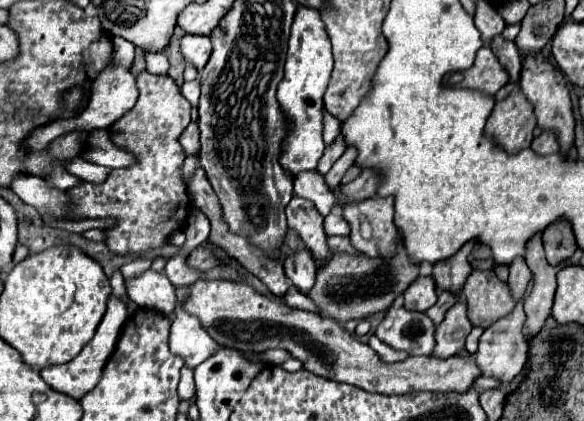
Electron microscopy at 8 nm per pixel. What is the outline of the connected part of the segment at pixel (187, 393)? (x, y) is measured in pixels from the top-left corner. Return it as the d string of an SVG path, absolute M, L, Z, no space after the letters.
M188 366L182 368L182 378L180 378L180 400L190 400L194 396L194 370Z

